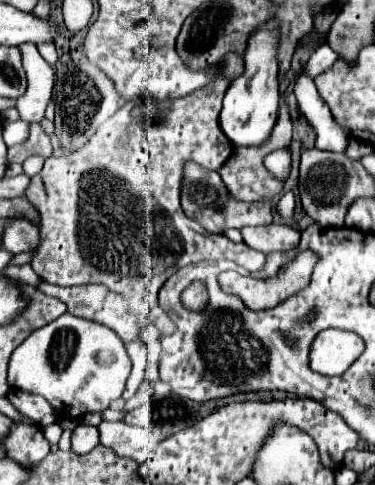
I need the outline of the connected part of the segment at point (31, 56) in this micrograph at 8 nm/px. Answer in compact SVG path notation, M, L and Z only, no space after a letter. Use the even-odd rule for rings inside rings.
M19 46L27 72L27 92L17 100L17 110L25 122L41 122L53 90L53 68L41 58L35 46Z

